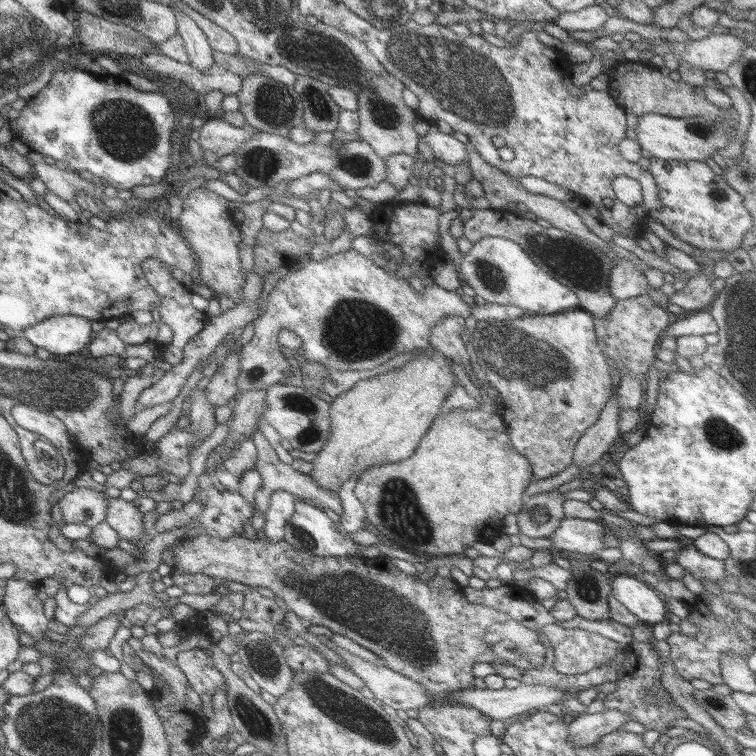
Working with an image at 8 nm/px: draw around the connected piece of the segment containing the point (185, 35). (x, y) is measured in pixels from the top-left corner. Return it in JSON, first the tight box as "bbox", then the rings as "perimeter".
{"bbox":[175,10,213,72],"perimeter":[[[175,10],[177,33],[182,37],[190,66],[205,72],[213,64],[213,48],[207,43],[206,35],[189,16]]]}

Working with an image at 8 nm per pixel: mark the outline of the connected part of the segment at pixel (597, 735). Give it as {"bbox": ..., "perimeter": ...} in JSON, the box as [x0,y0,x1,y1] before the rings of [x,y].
{"bbox":[568,710,630,748],"perimeter":[[[604,710],[599,714],[583,714],[575,718],[568,726],[568,742],[576,748],[592,746],[603,738],[626,724],[630,719],[620,711]]]}

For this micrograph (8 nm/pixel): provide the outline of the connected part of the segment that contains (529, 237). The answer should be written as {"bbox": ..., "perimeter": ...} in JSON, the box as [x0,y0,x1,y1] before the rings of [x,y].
{"bbox":[463,209,616,319],"perimeter":[[[475,209],[474,215],[463,222],[463,238],[474,244],[488,236],[516,242],[540,270],[573,290],[577,294],[579,308],[589,312],[595,319],[607,316],[615,307],[616,300],[609,293],[608,286],[609,274],[614,262],[590,242],[554,227],[542,227],[536,221],[524,219],[510,210]]]}

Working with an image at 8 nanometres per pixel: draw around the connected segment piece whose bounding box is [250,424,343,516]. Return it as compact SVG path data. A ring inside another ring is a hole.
M259 424L255 426L250 440L257 448L257 461L255 462L254 469L260 473L261 479L263 480L263 484L261 484L261 487L253 496L253 506L255 507L255 510L258 510L260 514L266 515L267 510L269 509L271 494L277 490L285 490L297 498L304 498L304 500L314 502L313 505L316 507L320 507L323 510L328 508L328 510L333 510L336 512L336 514L341 516L343 510L340 499L337 497L337 493L332 492L331 490L324 490L323 488L320 488L314 480L309 478L309 475L305 475L300 471L294 470L291 465L286 464L285 462L280 462L276 451L268 442L268 439L260 432Z

